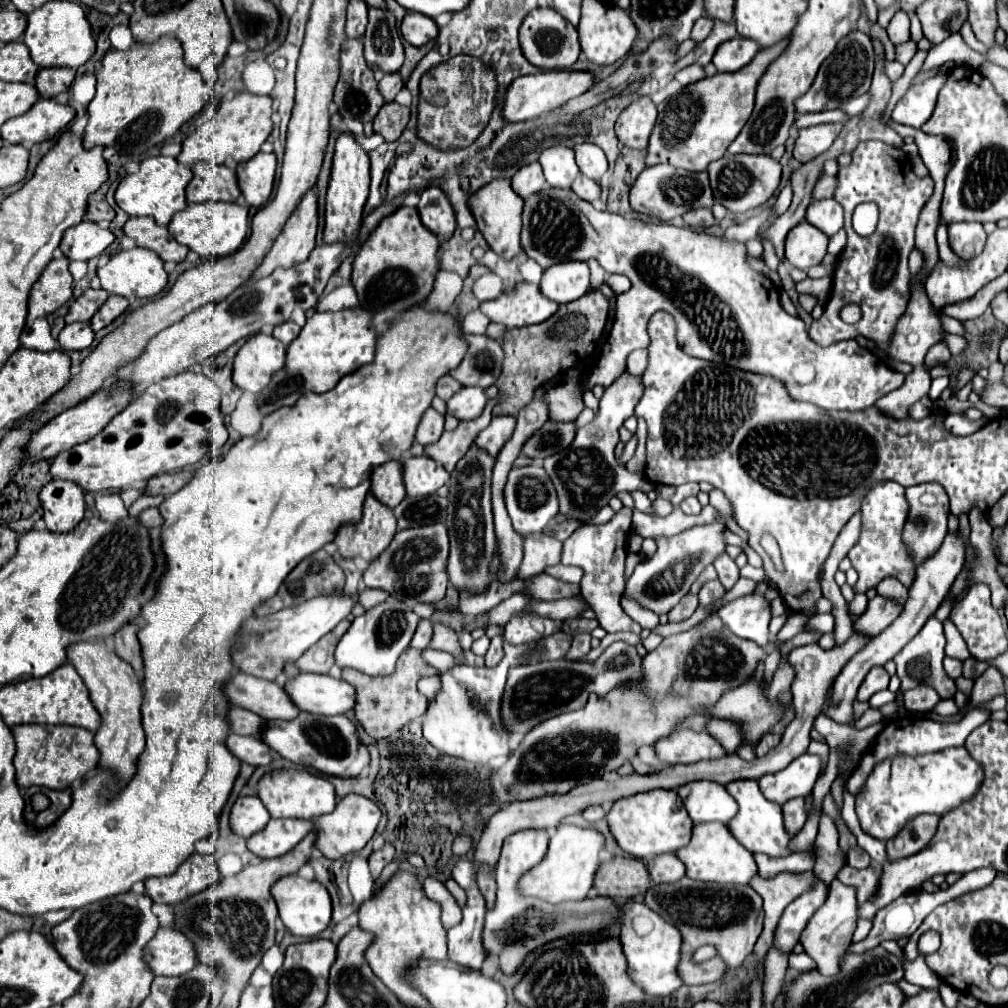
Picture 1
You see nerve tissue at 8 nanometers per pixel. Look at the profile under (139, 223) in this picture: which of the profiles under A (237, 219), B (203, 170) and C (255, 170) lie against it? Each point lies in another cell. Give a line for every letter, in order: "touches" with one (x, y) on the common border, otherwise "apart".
A: touches (177, 240)
B: apart
C: apart

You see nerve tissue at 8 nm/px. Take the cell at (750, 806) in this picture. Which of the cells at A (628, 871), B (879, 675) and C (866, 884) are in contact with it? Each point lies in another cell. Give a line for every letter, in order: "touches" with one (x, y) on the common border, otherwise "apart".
A: apart
B: apart
C: apart

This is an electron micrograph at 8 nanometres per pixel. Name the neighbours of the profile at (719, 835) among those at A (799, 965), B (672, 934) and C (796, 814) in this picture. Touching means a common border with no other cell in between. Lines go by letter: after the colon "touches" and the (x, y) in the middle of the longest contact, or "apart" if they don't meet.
A: apart
B: apart
C: apart

